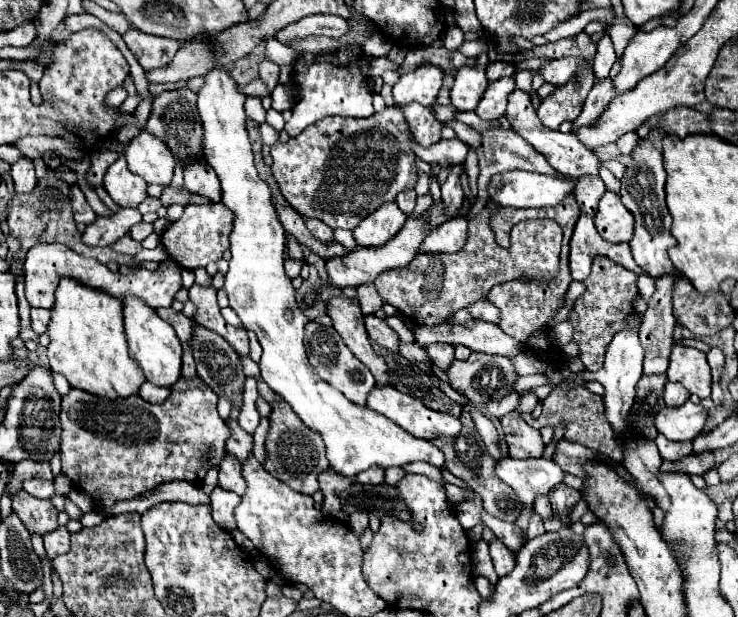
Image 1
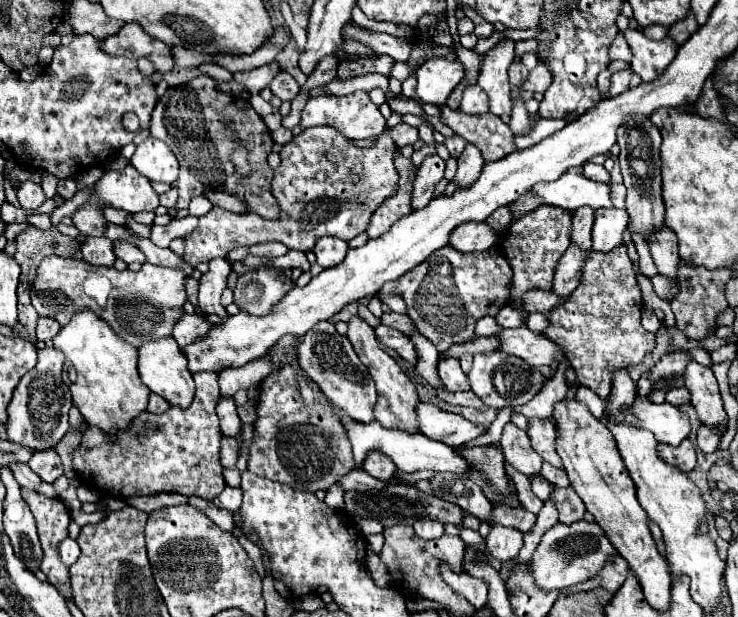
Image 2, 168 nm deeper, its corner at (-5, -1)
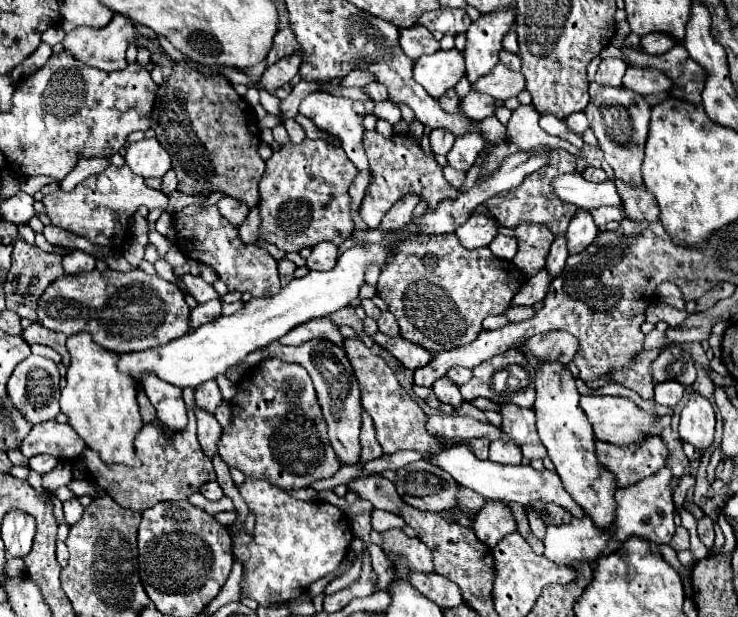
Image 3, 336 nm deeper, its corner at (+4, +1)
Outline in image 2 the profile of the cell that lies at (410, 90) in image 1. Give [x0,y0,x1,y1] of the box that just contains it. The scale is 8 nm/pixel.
[416,57,464,105]

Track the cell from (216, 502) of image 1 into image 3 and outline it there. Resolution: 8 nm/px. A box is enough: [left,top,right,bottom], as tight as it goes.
[201,481,225,501]

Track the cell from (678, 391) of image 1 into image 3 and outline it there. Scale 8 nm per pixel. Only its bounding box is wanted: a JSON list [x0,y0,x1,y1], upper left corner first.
[655,381,685,407]

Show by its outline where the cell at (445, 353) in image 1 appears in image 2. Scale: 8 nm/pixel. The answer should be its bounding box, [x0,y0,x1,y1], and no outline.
[438,359,470,391]

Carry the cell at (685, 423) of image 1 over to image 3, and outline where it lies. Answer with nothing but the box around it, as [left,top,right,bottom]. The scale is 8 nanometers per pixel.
[581,397,659,445]

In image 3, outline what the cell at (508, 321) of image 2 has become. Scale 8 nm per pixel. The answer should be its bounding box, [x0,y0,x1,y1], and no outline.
[505,307,535,321]

